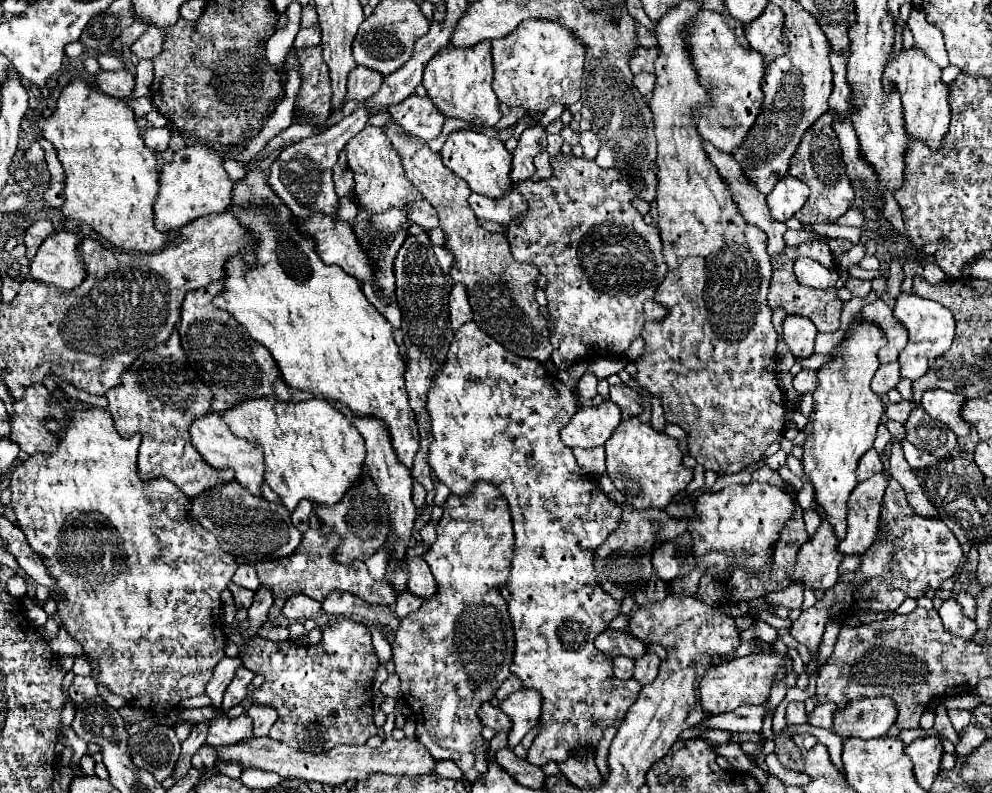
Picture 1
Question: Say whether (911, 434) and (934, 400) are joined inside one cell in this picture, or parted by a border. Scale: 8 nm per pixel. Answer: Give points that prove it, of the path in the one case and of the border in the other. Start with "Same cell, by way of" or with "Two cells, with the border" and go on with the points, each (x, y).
Two cells, with the border (920, 406), (924, 408), (924, 411), (932, 419), (937, 419), (944, 423), (944, 425), (947, 425), (948, 429), (951, 429), (957, 435), (957, 438)

